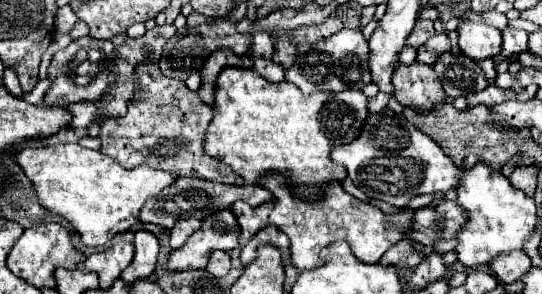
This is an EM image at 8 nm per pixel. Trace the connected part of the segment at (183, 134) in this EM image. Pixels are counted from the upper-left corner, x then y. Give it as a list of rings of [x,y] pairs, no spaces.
[[[138,65],[138,83],[132,101],[128,103],[128,113],[116,119],[104,119],[100,123],[100,151],[116,159],[122,167],[134,169],[138,165],[148,165],[152,169],[162,169],[174,177],[198,177],[214,183],[244,185],[240,175],[202,151],[204,133],[212,119],[212,107],[202,103],[202,99],[190,91],[182,81],[162,75],[158,65]]]

